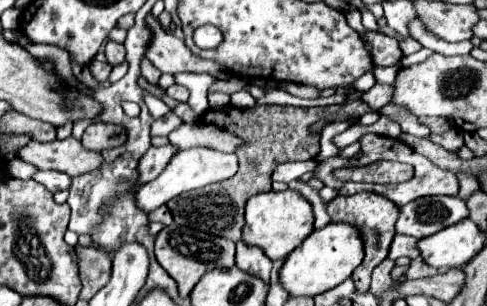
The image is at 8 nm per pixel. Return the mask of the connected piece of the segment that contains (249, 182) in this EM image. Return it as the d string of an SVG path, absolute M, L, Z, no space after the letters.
M361 98L347 100L339 106L325 106L325 108L293 108L293 106L253 106L253 108L235 108L235 106L223 106L219 110L207 110L203 114L205 124L213 124L217 128L223 128L237 138L241 138L245 144L237 148L239 158L239 170L233 178L227 178L223 182L205 186L201 190L193 190L187 194L181 194L167 202L175 224L179 226L193 226L203 232L211 232L223 238L229 238L237 242L241 238L241 228L245 224L245 202L261 192L271 190L271 174L277 164L289 162L289 160L311 160L319 152L319 136L309 132L309 126L317 120L339 120L343 116L363 116L365 112L371 112L371 106L367 106Z

